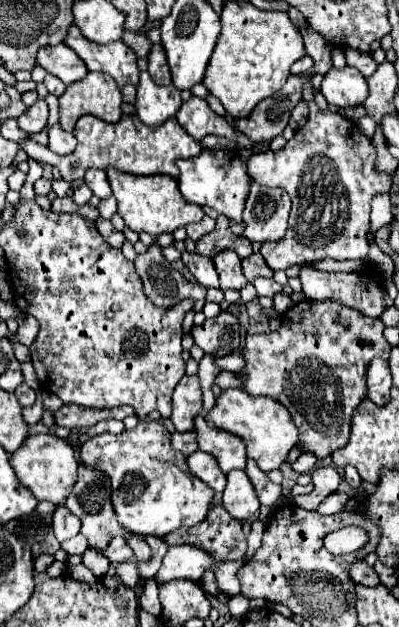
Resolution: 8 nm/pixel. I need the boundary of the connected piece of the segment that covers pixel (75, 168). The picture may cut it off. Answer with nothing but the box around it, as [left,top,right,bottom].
[43,116,201,182]

